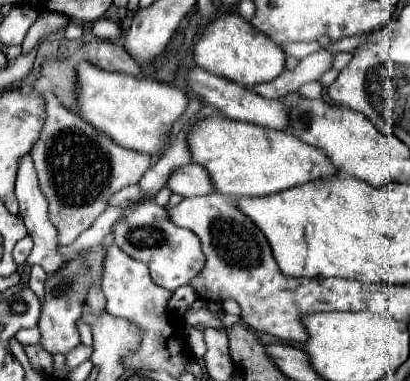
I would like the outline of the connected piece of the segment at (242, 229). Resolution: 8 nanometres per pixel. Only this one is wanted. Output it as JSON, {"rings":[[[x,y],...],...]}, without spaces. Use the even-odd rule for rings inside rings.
{"rings":[[[213,192],[209,196],[195,196],[195,198],[185,198],[173,208],[165,208],[171,222],[175,222],[181,228],[187,228],[195,232],[201,240],[203,254],[207,258],[205,268],[189,282],[189,286],[195,288],[201,300],[207,302],[223,302],[223,300],[235,300],[243,308],[243,322],[249,328],[255,328],[257,332],[267,332],[273,334],[281,340],[293,340],[293,342],[305,342],[307,334],[301,324],[303,314],[313,314],[313,312],[359,312],[365,310],[363,304],[363,290],[361,284],[355,280],[345,280],[345,278],[291,278],[281,274],[269,242],[265,234],[255,226],[251,218],[247,218],[237,206],[235,198]]]}

